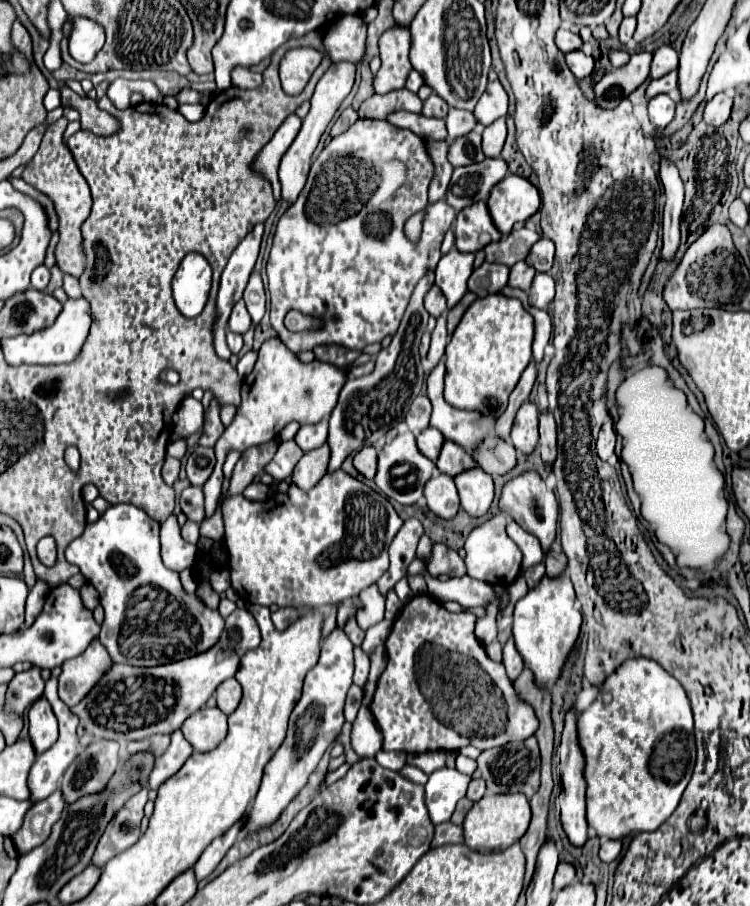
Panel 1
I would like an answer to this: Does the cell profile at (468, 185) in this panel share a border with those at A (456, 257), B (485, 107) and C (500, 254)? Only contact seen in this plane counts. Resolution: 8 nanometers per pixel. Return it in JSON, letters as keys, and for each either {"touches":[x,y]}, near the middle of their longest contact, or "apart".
{"A":"apart","B":"apart","C":"apart"}

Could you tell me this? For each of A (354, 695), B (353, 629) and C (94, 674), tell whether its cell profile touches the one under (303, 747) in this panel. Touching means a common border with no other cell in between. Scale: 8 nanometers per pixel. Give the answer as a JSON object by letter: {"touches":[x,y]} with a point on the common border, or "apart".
{"A":{"touches":[344,703]},"B":{"touches":[348,637]},"C":"apart"}

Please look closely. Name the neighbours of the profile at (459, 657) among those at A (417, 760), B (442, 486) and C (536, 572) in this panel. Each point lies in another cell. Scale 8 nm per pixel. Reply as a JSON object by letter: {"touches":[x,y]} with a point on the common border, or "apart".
{"A":{"touches":[429,751]},"B":"apart","C":"apart"}

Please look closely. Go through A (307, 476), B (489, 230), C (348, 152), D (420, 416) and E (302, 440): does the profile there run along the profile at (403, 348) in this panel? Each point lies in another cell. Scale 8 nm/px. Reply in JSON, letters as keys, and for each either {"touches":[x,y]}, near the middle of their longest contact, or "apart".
{"A":{"touches":[330,455]},"B":"apart","C":{"touches":[410,299]},"D":{"touches":[408,407]},"E":{"touches":[328,429]}}

